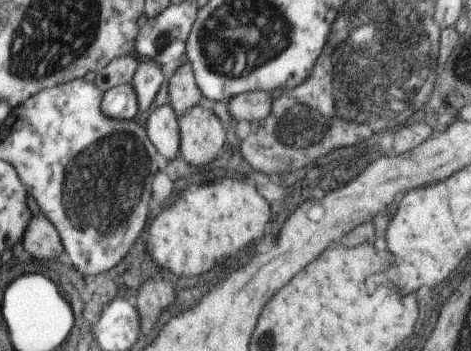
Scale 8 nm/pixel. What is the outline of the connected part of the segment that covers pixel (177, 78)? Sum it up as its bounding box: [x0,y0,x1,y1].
[168,61,205,117]

